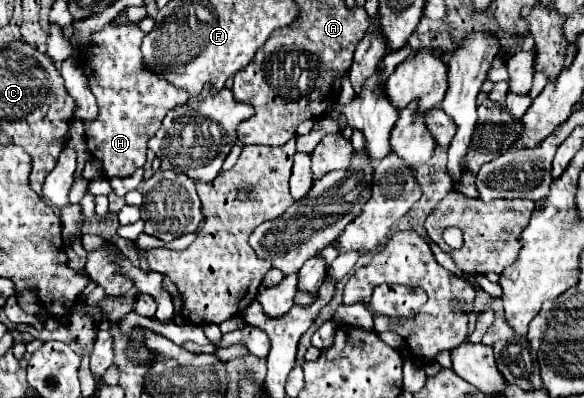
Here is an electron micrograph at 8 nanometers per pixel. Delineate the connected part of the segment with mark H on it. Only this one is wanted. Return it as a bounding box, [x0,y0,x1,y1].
[83,24,189,178]

